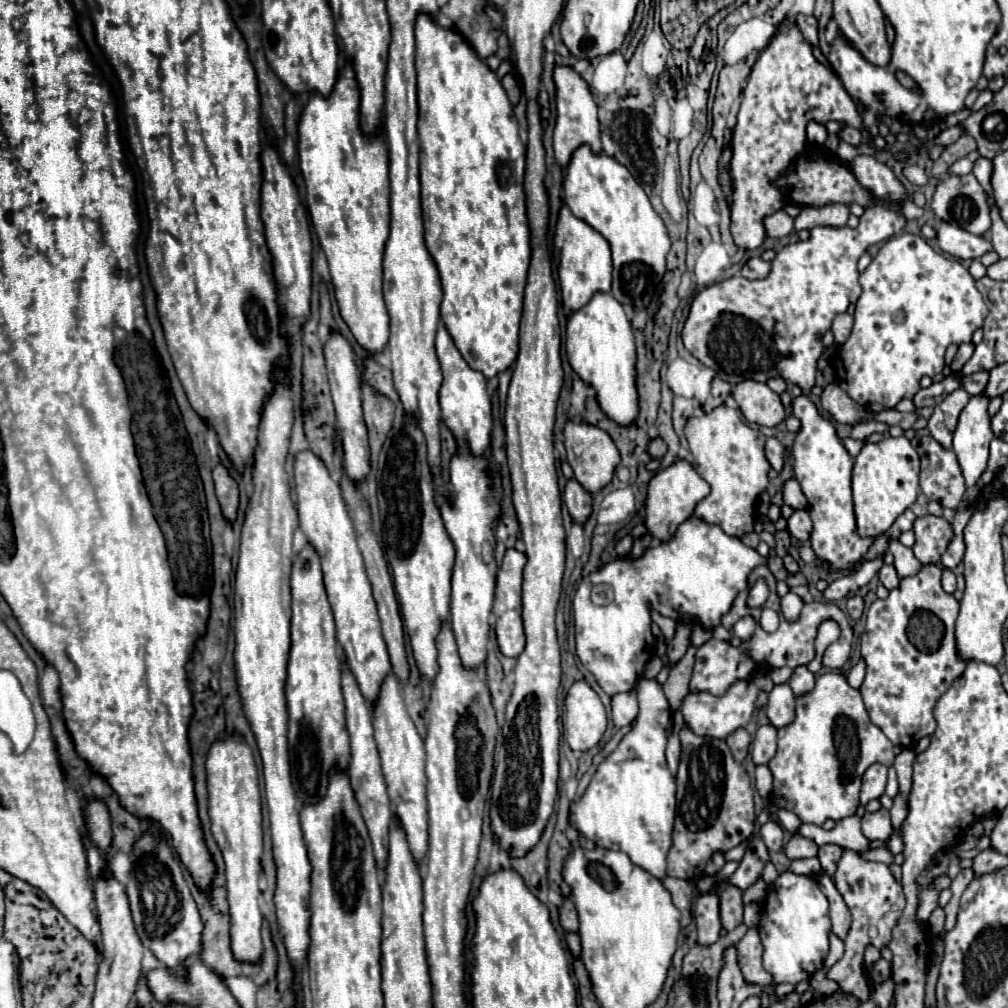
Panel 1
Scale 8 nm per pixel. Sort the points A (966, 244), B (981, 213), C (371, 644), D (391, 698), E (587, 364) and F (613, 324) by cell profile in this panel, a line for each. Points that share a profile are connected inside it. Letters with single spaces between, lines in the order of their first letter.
A
B
C
D
E F

